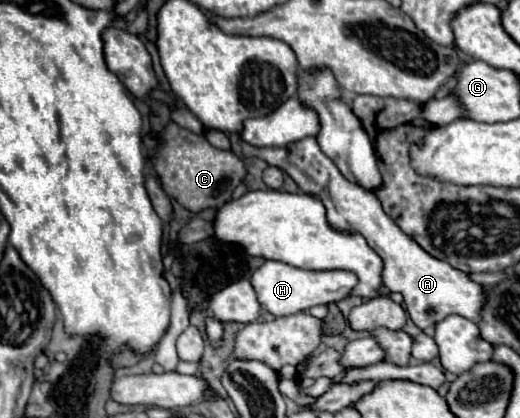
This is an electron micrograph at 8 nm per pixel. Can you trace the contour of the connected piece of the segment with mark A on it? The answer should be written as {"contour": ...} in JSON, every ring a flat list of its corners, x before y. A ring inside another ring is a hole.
{"contour":[[315,137,299,139,287,147,281,148,256,148,246,147,245,157,261,157,269,165,287,171,293,181,311,195,317,195,325,209,331,227,339,231,357,231,361,233,371,249,383,259,383,283,389,291,399,291,405,299,405,307,413,323,421,329,439,323,447,315,461,315,475,323,479,323,479,313,483,311,483,285,471,281,469,273,451,267,447,261,439,261,423,251,413,237,403,233,399,225,383,211,381,201,367,193,363,187,347,181,335,163,319,149]]}

